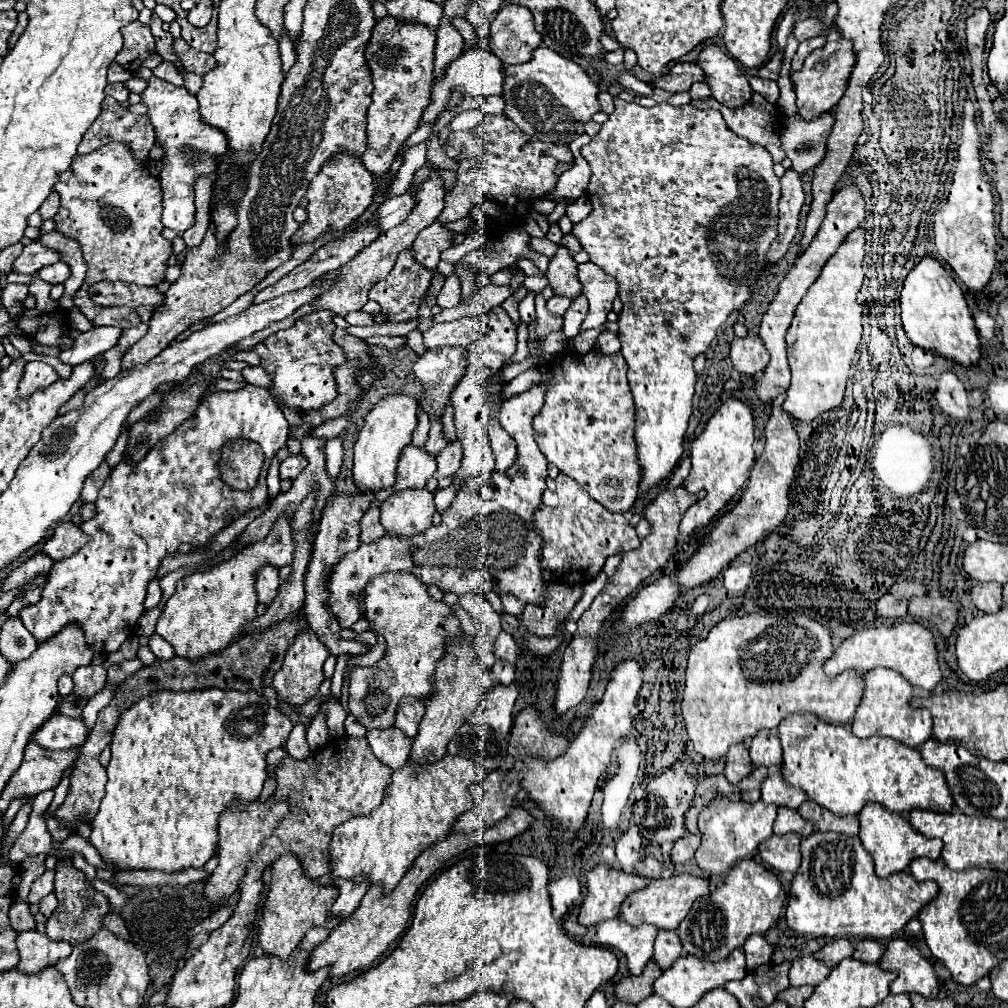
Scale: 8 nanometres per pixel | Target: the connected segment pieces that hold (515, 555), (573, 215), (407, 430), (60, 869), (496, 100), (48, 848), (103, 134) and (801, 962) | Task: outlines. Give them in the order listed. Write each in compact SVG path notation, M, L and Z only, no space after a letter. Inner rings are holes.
M540 366L542 372L542 382L536 384L532 390L514 396L506 400L498 412L498 420L502 428L516 440L518 444L518 460L514 462L512 468L506 472L494 472L488 482L482 486L473 484L470 478L460 488L456 500L452 506L442 514L442 522L438 526L432 526L430 530L418 534L418 538L380 538L378 542L372 544L362 544L356 552L348 552L330 572L328 576L328 600L326 606L328 610L338 618L340 628L352 628L354 622L360 620L360 592L368 584L370 578L380 576L384 572L410 572L418 576L424 584L434 584L444 592L454 592L456 596L462 594L486 594L486 592L496 592L496 594L514 594L520 602L524 604L534 604L542 606L546 600L546 590L548 586L544 584L542 578L542 536L534 528L534 512L542 506L542 492L546 490L546 458L538 450L538 444L534 442L534 430L530 426L534 414L542 406L542 394L546 392L550 384L550 372L546 366Z
M580 196L580 198L576 198L576 200L566 208L566 214L570 216L572 222L584 220L590 212L592 212L592 204L590 204L588 196Z
M392 394L382 398L364 418L364 426L354 444L354 484L358 490L378 492L394 486L396 464L402 450L412 440L412 430L418 424L418 400L404 394Z
M58 860L54 894L60 904L46 922L46 934L50 940L62 940L76 946L78 942L90 940L98 930L104 928L104 916L110 912L110 902L90 884L84 872L76 870L70 862Z
M502 96L486 98L486 104L480 110L482 110L482 114L504 114L504 100L502 100Z
M46 790L34 798L34 808L30 814L30 822L24 828L24 832L14 840L10 852L8 852L8 864L18 866L30 856L38 854L52 854L52 838L46 830L46 822L42 820L42 814L48 810L50 802L54 798L54 790Z
M106 96L102 102L102 114L94 120L94 124L90 126L90 130L84 134L84 140L78 146L80 154L90 154L94 150L98 150L100 146L104 146L106 142L128 142L128 146L132 148L134 156L138 162L146 162L148 152L154 146L154 128L148 120L148 116L140 116L140 114L132 114L128 112L128 108L124 108L122 104L118 104L112 96Z
M804 956L796 958L790 968L790 984L792 986L802 986L802 984L820 984L832 970L818 962L814 956Z

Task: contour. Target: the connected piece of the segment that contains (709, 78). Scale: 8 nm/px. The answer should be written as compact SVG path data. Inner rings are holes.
M710 44L700 52L698 64L706 72L706 84L712 96L726 108L742 108L752 100L748 78L740 72L736 62L726 56L718 46Z

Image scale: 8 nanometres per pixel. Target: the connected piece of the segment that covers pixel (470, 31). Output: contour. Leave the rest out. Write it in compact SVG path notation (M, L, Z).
M452 18L452 26L462 34L464 42L470 44L470 46L476 46L478 44L478 38L476 38L476 30L474 26L470 24L470 20L464 20L464 18Z

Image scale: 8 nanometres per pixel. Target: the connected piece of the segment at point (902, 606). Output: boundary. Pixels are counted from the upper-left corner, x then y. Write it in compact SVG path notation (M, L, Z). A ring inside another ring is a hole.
M886 594L878 600L876 608L878 608L878 614L884 618L904 618L908 614L908 600Z

